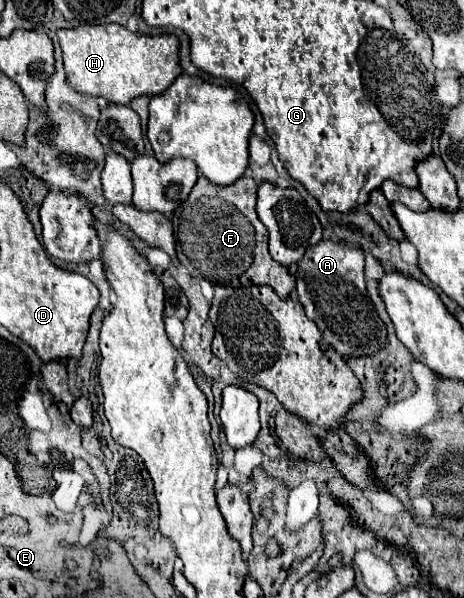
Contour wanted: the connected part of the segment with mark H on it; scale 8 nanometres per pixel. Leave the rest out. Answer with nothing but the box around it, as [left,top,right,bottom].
[58,25,182,105]

